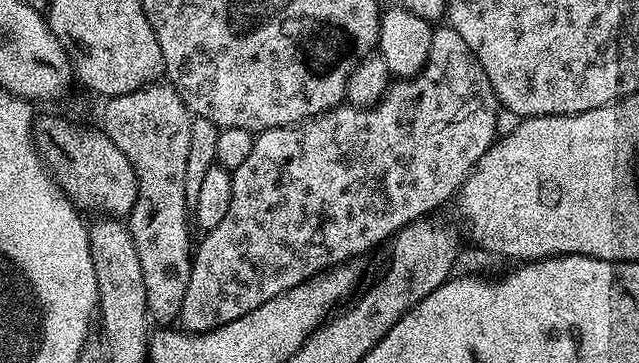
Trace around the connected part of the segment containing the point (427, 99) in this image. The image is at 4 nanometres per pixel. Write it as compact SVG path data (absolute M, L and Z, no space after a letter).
M449 24L439 25L432 36L432 48L424 68L414 78L399 78L391 81L386 95L375 106L351 106L343 104L332 110L325 110L315 118L307 118L305 122L296 122L293 126L277 126L271 130L263 130L255 137L252 152L240 168L236 168L230 175L232 180L232 205L228 207L224 221L216 224L216 228L205 231L201 235L202 243L197 243L192 254L190 264L190 279L188 292L184 292L182 313L180 315L181 329L191 334L203 334L205 330L214 330L218 326L228 324L264 304L264 300L272 300L272 296L280 296L288 288L296 288L301 282L307 282L315 274L340 266L354 260L357 254L373 248L377 242L385 243L403 230L410 222L433 215L437 206L457 195L458 189L474 169L474 165L481 160L484 152L488 152L490 145L499 137L496 132L496 116L500 109L498 98L494 95L492 84L484 72L484 68L470 53L468 44Z

